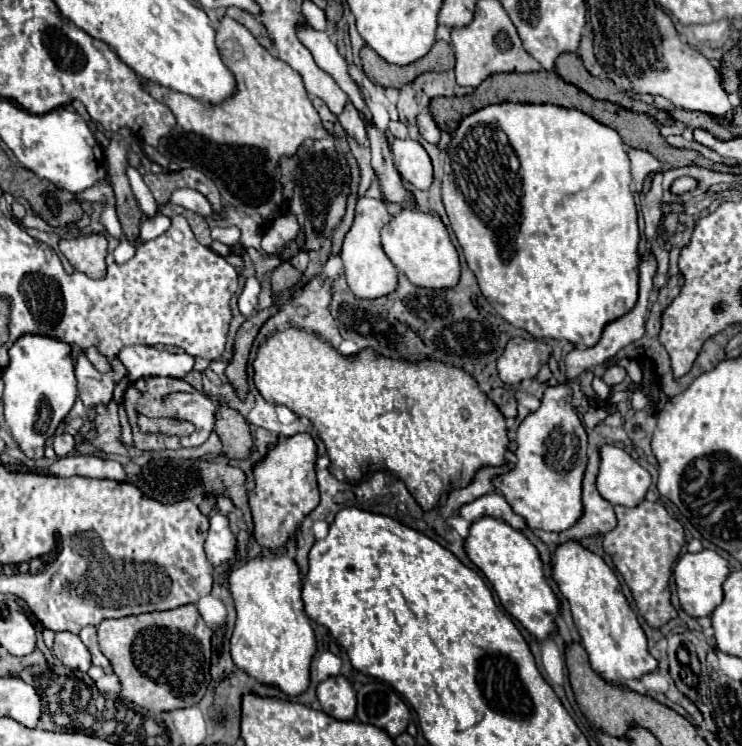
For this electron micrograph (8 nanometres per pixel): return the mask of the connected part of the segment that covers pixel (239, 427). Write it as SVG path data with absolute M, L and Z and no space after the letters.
M222 404L216 412L214 432L218 434L222 442L222 450L226 458L246 458L250 456L252 448L252 436L250 428L242 414L238 414L234 408Z

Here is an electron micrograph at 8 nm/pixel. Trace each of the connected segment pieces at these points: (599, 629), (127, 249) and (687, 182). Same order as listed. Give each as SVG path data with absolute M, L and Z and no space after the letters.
M576 540L558 544L552 552L552 578L558 582L564 598L570 602L570 612L592 668L604 680L636 680L658 666L658 662L648 656L644 630L622 594L622 588L618 588L620 582L616 574L600 556L586 550Z
M122 240L122 242L118 244L118 248L112 252L112 260L114 260L116 264L128 262L132 256L134 256L134 244L130 244L128 240Z
M680 176L680 178L676 178L676 180L672 182L670 192L672 192L672 194L684 194L684 192L696 190L696 186L698 186L698 182L696 182L694 178L690 178L690 176Z

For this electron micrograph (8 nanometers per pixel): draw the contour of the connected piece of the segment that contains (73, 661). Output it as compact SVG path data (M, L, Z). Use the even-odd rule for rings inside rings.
M56 632L52 652L54 652L54 656L66 668L86 672L92 666L90 652L88 652L88 648L84 646L84 642L80 640L78 634L72 634L72 632Z

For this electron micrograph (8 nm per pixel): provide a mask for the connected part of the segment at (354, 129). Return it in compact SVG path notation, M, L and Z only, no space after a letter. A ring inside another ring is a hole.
M352 102L346 104L344 112L338 116L338 122L344 126L344 130L358 142L358 146L364 146L366 144L366 124L364 120L360 118L358 110L352 106Z

